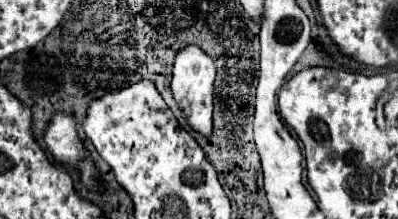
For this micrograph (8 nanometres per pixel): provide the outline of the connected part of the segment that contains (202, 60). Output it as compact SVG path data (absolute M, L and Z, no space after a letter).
M190 46L184 48L176 54L176 62L174 62L174 76L172 76L172 94L174 100L178 104L178 108L182 110L188 126L210 138L212 134L212 106L214 106L214 78L216 78L216 68L214 68L214 60L210 56L206 56L198 46Z

